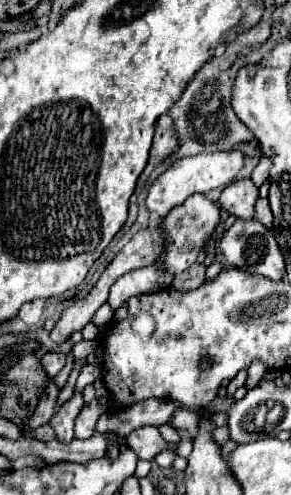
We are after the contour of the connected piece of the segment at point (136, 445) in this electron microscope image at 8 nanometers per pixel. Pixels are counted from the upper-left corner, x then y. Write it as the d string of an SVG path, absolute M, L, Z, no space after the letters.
M134 430L126 442L140 460L152 460L156 454L168 448L168 442L160 436L158 430Z

